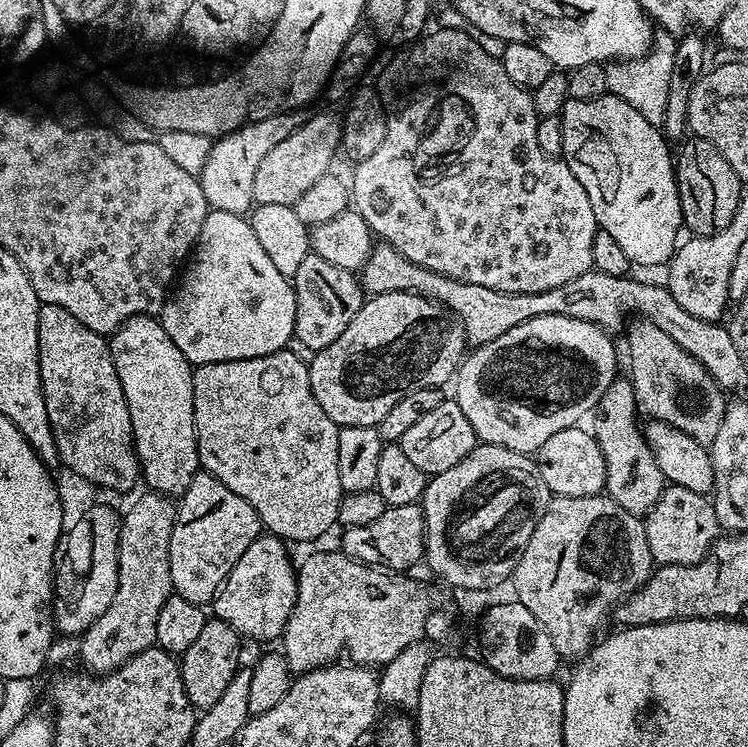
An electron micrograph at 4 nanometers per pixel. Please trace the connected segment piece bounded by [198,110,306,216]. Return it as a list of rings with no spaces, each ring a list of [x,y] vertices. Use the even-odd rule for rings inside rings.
[[[273,110],[268,116],[253,118],[241,128],[226,132],[213,143],[210,154],[206,158],[206,166],[198,174],[202,194],[206,194],[206,202],[211,210],[226,210],[226,214],[244,216],[253,207],[254,173],[262,163],[262,158],[278,146],[285,138],[290,138],[298,126],[306,119],[300,110]]]

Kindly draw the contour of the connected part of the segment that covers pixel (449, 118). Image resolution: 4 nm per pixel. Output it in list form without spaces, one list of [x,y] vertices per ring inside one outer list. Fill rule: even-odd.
[[[437,27],[435,31],[429,31],[419,42],[401,51],[404,53],[384,72],[382,99],[388,114],[386,138],[371,158],[366,158],[366,162],[351,169],[351,207],[362,214],[373,237],[394,246],[394,250],[410,258],[410,262],[455,280],[486,286],[490,290],[506,294],[538,294],[542,290],[554,290],[554,286],[566,286],[566,282],[574,282],[574,278],[593,271],[592,247],[594,234],[598,231],[593,207],[590,206],[587,191],[582,190],[582,182],[574,178],[574,170],[570,170],[568,163],[559,156],[548,156],[538,146],[538,124],[541,117],[536,114],[532,92],[510,82],[500,61],[486,54],[475,35],[467,36],[467,31],[441,27]]]

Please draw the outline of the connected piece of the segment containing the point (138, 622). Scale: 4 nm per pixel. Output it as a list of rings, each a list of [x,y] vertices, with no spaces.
[[[145,491],[145,496],[140,496],[128,508],[128,513],[123,513],[120,521],[120,541],[118,542],[118,590],[114,594],[114,602],[106,606],[102,618],[94,622],[80,637],[82,650],[78,660],[89,673],[103,674],[118,670],[134,654],[142,654],[142,650],[156,644],[156,631],[158,630],[158,613],[162,606],[171,598],[172,579],[170,578],[170,534],[174,530],[177,505],[173,497],[162,496],[158,492]]]

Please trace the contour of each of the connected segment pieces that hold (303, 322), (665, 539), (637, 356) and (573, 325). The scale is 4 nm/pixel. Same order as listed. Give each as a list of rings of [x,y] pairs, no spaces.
[[[309,254],[302,258],[302,266],[298,266],[298,274],[290,277],[292,289],[296,295],[296,335],[295,343],[309,348],[309,353],[321,352],[346,326],[350,326],[350,318],[358,314],[364,304],[366,293],[356,272],[342,270],[342,266],[334,266],[326,262],[326,258],[318,258]]]
[[[677,484],[665,487],[658,502],[654,502],[647,516],[643,517],[643,522],[646,542],[657,565],[690,566],[702,562],[702,558],[722,532],[716,517],[715,503],[708,496],[694,494],[694,490],[686,490],[686,486]]]
[[[633,319],[627,325],[627,332],[628,368],[632,371],[630,379],[636,391],[637,405],[643,411],[645,408],[649,417],[682,430],[682,434],[690,434],[690,438],[702,445],[711,446],[714,434],[718,434],[718,426],[722,426],[725,389],[717,384],[702,362],[686,354],[666,330],[654,326],[649,320]]]
[[[542,314],[538,318],[518,322],[518,326],[506,330],[506,334],[494,338],[494,342],[473,347],[465,355],[454,377],[456,405],[462,414],[466,414],[470,426],[474,426],[477,441],[497,444],[515,452],[535,454],[548,438],[548,432],[544,430],[544,390],[556,390],[556,356],[544,356],[542,350],[546,346],[564,346],[572,348],[580,356],[592,356],[592,350],[608,348],[611,340],[613,337],[594,322],[586,322],[582,318],[566,318],[562,314]]]

